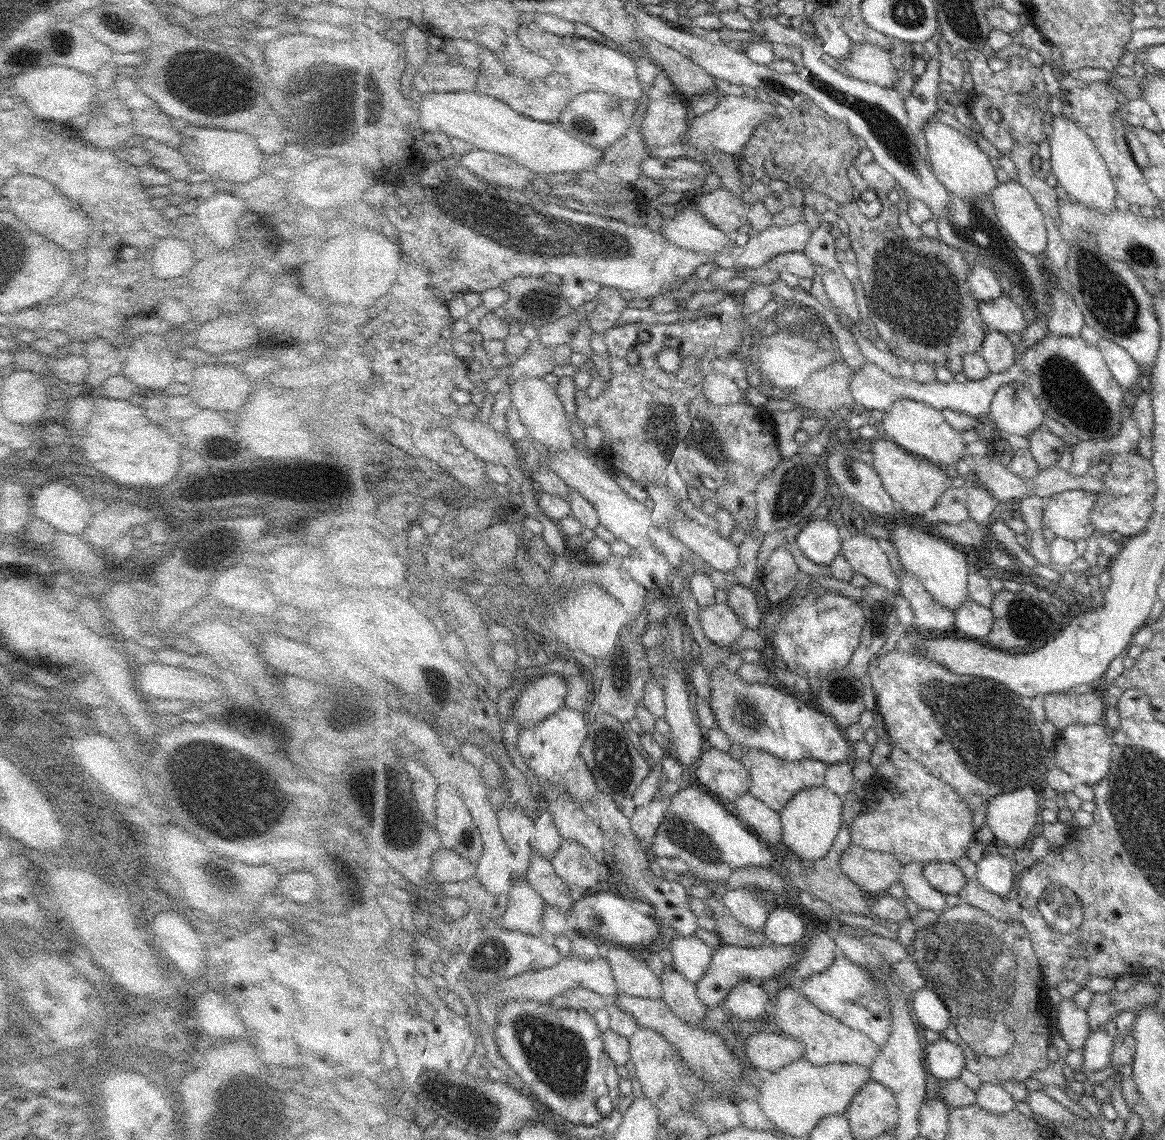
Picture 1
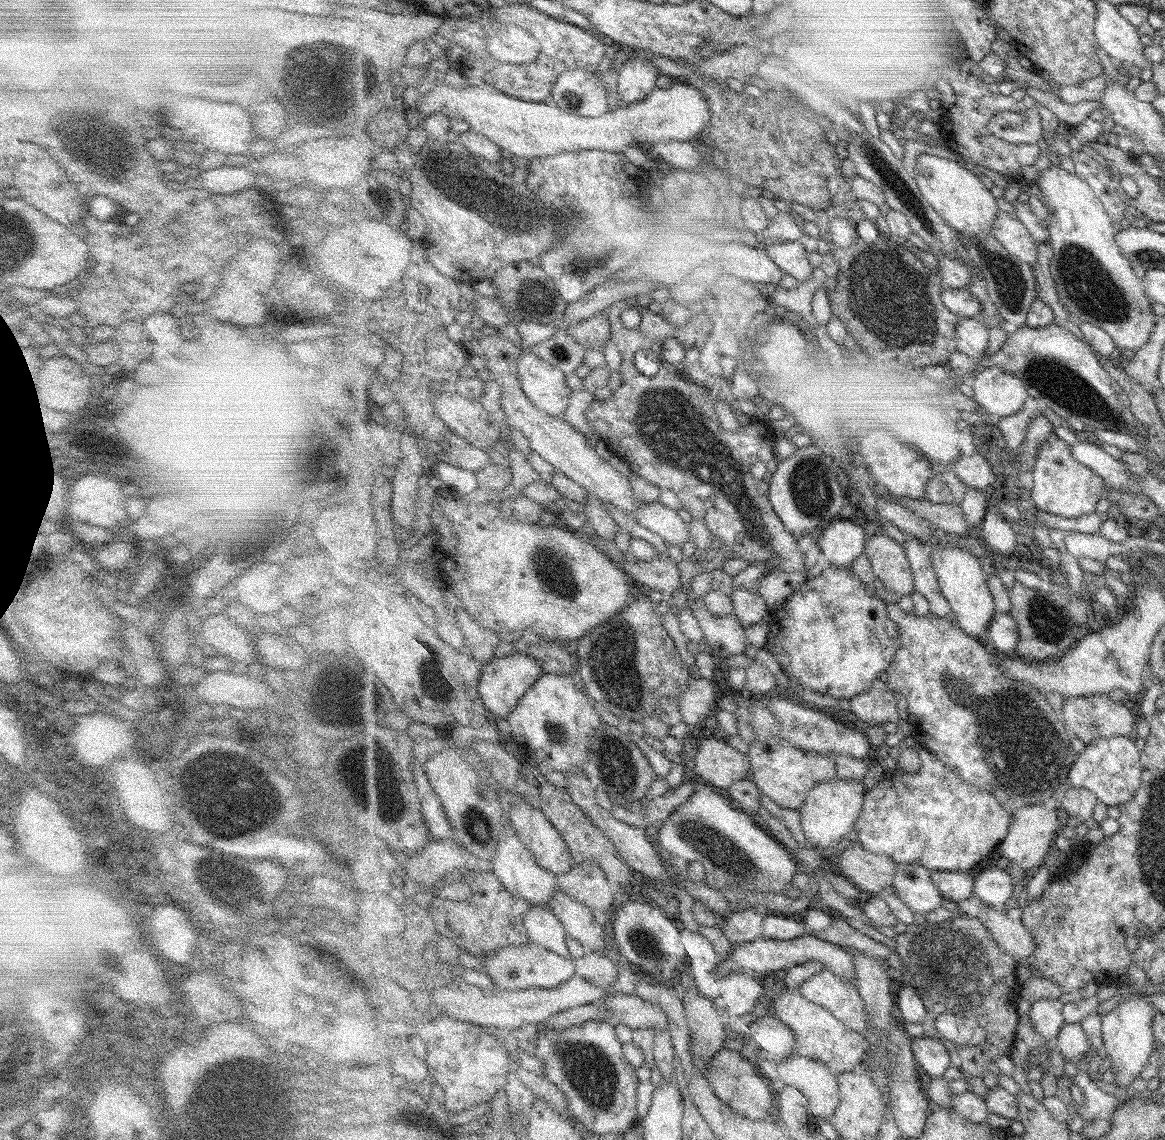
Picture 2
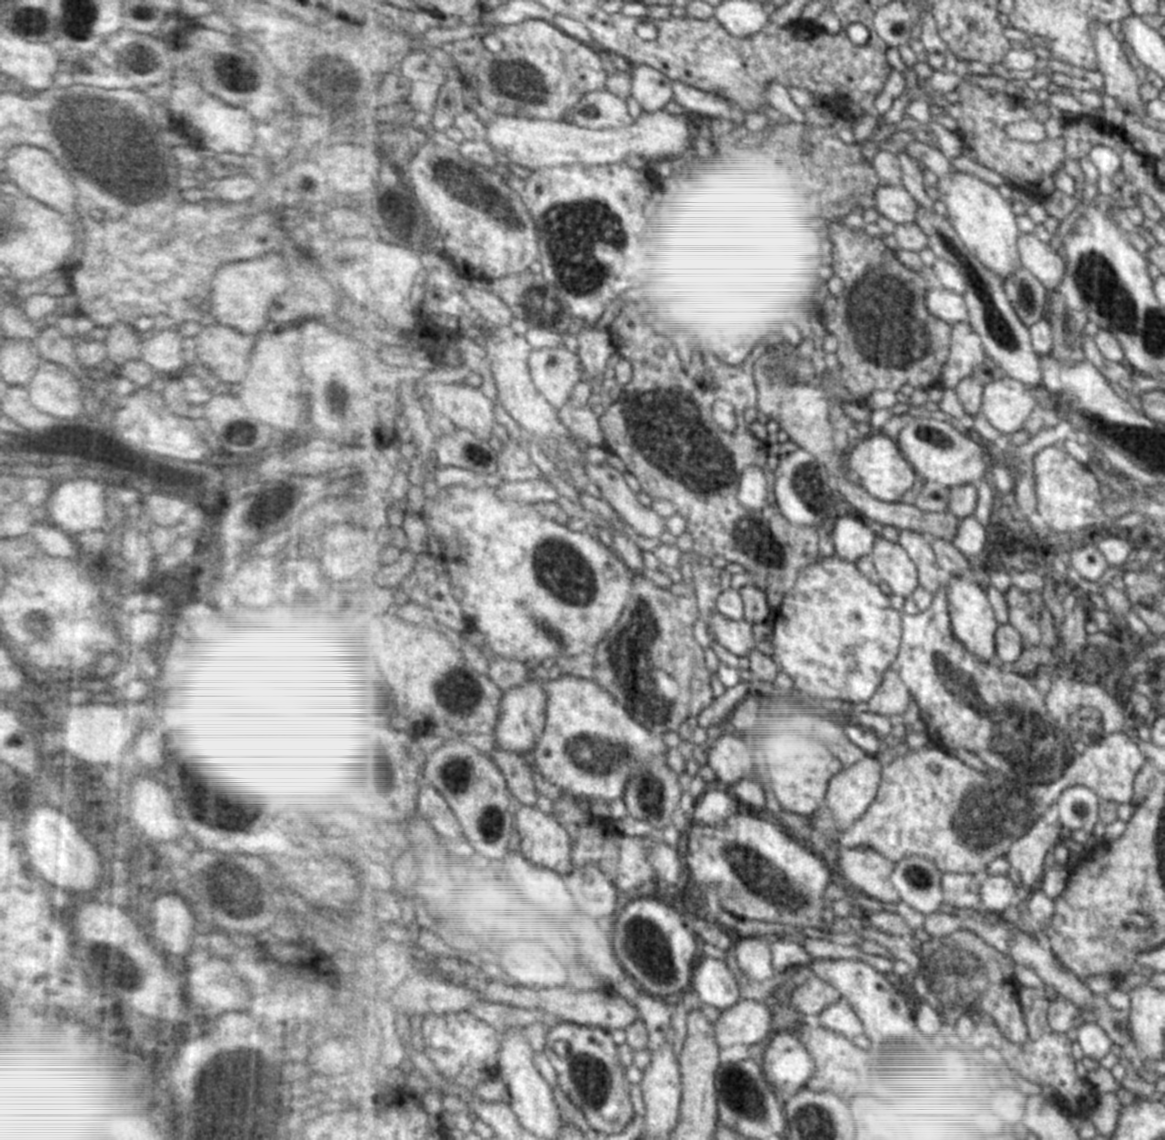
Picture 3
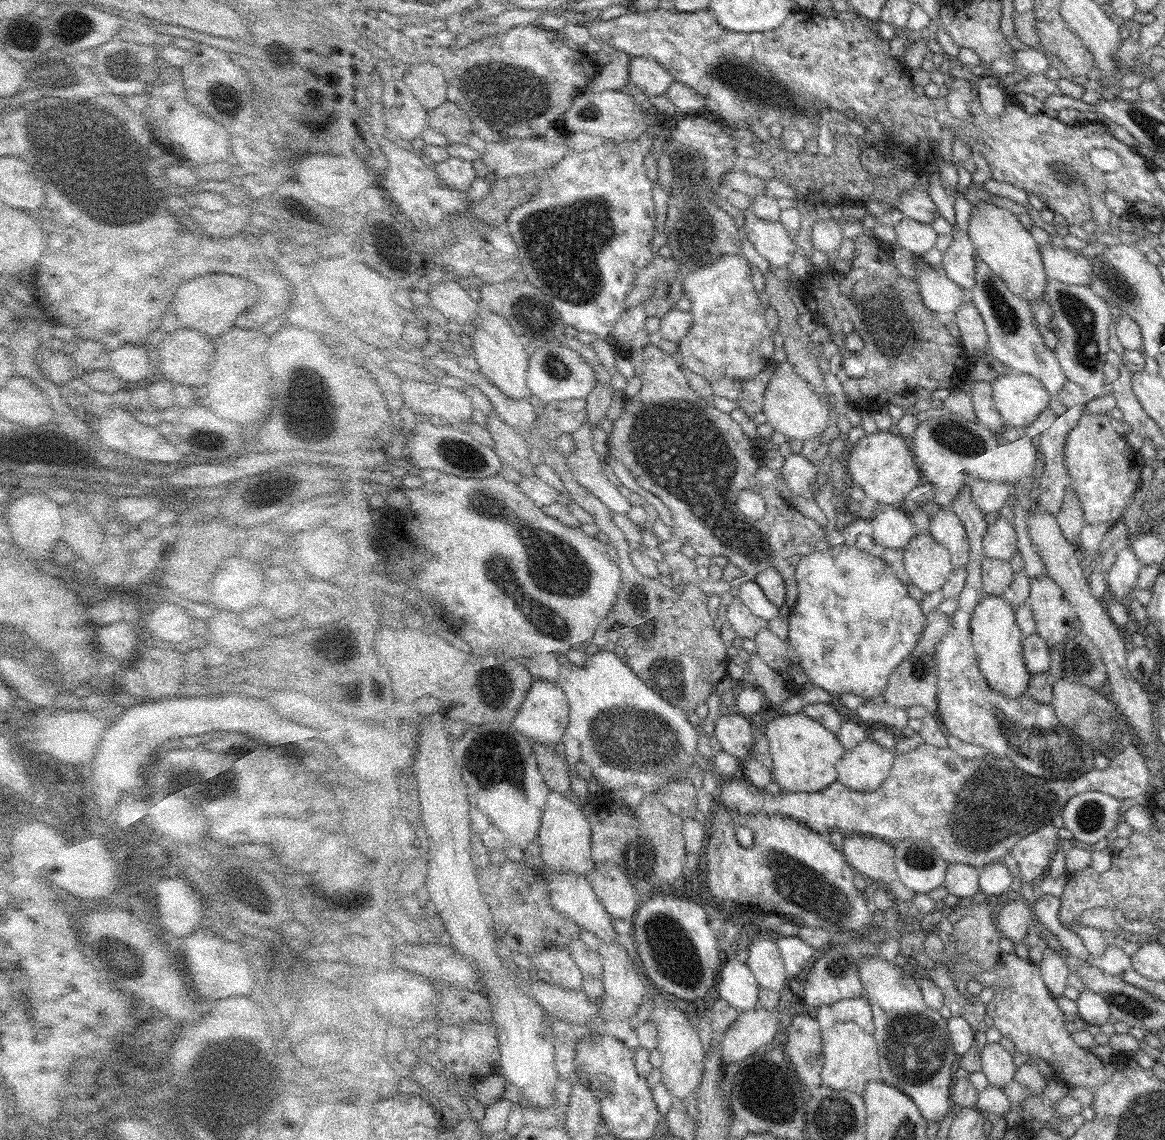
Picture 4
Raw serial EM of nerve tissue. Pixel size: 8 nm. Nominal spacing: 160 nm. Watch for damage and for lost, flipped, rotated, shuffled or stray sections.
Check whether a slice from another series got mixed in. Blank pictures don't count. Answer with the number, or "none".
none

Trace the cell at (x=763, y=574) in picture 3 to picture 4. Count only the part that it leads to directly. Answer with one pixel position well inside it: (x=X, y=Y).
(x=696, y=461)

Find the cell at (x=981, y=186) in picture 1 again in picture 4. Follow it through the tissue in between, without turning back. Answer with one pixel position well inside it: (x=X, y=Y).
(x=1008, y=248)

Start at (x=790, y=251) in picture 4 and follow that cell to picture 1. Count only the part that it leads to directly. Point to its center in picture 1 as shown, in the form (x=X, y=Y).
(x=822, y=249)

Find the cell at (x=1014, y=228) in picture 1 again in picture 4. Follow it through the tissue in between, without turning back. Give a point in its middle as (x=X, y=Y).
(x=1064, y=266)

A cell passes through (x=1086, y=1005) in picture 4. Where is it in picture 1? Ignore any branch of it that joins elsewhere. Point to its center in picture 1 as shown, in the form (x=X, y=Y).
(x=1097, y=1052)

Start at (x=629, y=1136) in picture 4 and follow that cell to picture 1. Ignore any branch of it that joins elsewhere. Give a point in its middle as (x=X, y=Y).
(x=562, y=1057)

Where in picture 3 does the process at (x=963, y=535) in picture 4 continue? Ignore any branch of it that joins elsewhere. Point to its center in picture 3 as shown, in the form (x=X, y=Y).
(x=919, y=547)

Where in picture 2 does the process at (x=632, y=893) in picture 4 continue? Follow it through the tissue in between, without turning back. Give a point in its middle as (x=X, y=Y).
(x=588, y=883)

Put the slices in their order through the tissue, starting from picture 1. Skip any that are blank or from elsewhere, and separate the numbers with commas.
1, 2, 3, 4

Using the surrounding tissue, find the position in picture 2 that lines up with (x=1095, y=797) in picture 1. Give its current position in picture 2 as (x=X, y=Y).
(x=1112, y=815)

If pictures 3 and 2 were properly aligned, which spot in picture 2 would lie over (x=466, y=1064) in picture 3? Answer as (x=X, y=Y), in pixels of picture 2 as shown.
(x=484, y=1080)

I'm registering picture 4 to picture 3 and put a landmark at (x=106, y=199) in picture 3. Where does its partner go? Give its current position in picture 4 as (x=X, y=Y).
(x=87, y=213)

